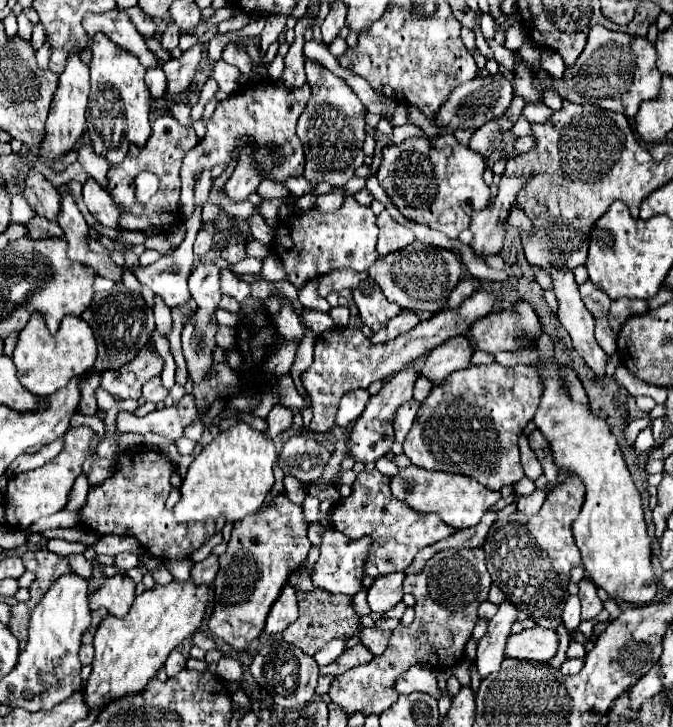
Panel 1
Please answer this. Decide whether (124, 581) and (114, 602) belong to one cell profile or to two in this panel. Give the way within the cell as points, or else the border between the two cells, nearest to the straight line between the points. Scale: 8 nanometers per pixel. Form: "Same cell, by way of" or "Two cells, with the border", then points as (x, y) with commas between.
Same cell, by way of (124, 594)

